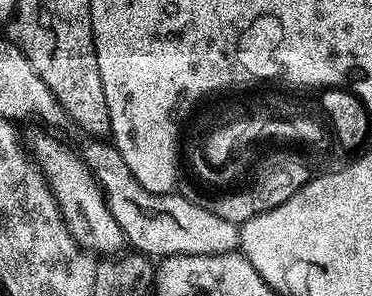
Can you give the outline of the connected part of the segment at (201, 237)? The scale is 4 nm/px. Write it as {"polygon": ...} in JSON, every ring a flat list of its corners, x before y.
{"polygon":[[149,191,147,196,108,196,105,202,114,221,121,226,126,243,143,255,162,258,177,253,227,252,229,226,225,218,220,218,217,214,199,212,194,199,187,199,177,193,163,195]]}

